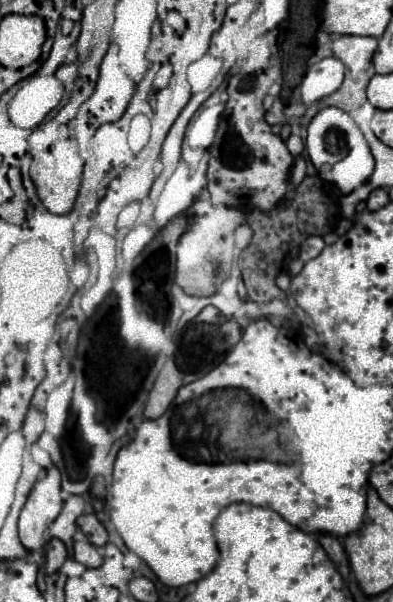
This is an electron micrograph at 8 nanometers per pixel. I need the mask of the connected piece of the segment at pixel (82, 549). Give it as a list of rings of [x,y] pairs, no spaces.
[[[75,543],[75,559],[85,567],[99,567],[103,563],[101,553],[91,543]]]

